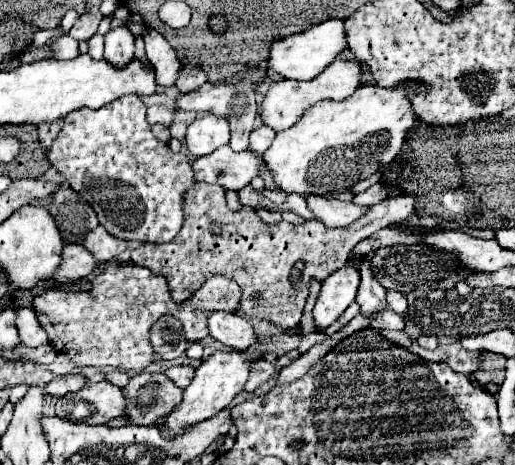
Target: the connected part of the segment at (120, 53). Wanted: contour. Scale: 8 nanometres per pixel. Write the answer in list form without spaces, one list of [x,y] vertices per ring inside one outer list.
[[[115,28],[105,34],[105,60],[111,62],[111,66],[127,66],[131,62],[135,52],[135,36],[129,32],[129,28]]]

